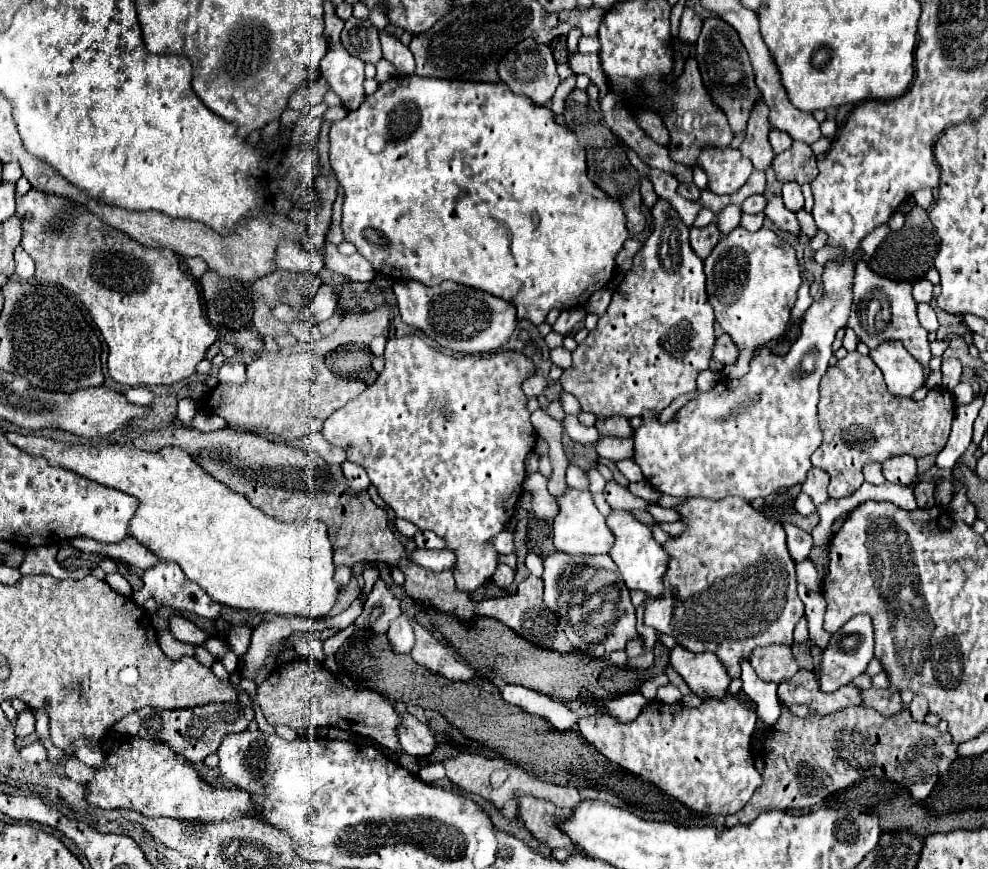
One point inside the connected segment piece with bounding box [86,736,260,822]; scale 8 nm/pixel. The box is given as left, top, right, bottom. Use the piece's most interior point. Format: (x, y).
(143, 775)

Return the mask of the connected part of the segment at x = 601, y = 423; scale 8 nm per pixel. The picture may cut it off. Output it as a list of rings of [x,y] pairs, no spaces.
[[[610,416],[610,418],[598,420],[596,428],[600,430],[600,436],[622,436],[622,438],[632,436],[632,426],[624,416]]]

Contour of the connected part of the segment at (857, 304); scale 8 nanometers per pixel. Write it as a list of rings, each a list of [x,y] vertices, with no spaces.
[[[862,260],[856,264],[854,272],[854,286],[852,286],[852,310],[848,318],[848,326],[856,332],[856,336],[872,350],[880,342],[900,340],[904,348],[922,364],[928,366],[930,342],[928,332],[920,326],[916,318],[916,300],[912,298],[912,284],[910,282],[896,282],[886,276],[872,272]]]

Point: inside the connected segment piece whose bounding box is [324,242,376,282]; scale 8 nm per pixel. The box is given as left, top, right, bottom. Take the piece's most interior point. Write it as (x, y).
(359, 269)

